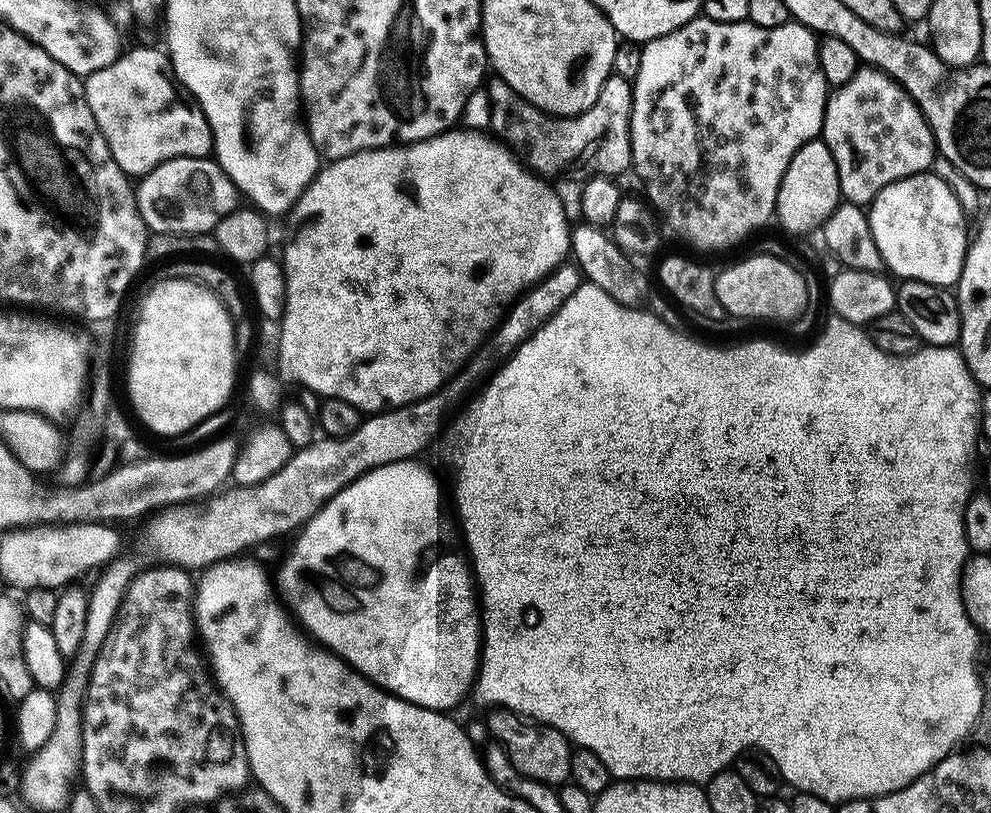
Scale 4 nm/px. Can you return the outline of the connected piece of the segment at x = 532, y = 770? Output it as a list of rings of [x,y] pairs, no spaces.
[[[492,710],[488,716],[488,728],[492,731],[491,739],[503,744],[510,762],[523,776],[534,778],[543,784],[563,786],[572,779],[573,745],[558,730],[549,724],[537,724],[518,712]]]

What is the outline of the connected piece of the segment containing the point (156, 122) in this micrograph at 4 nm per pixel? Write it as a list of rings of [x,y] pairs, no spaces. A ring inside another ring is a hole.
[[[132,48],[127,52],[128,49],[117,56],[110,66],[92,72],[84,80],[86,102],[90,102],[90,110],[98,122],[98,130],[102,130],[110,146],[110,154],[114,154],[114,162],[118,162],[118,166],[129,177],[140,178],[158,165],[176,157],[207,157],[214,148],[212,128],[199,104],[193,101],[191,95],[182,91],[167,51]]]

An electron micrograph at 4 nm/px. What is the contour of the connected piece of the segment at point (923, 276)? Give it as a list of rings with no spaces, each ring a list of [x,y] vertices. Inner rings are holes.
[[[930,170],[902,178],[874,197],[867,213],[874,242],[893,277],[945,286],[960,279],[970,232],[964,229],[966,213],[942,178]]]

